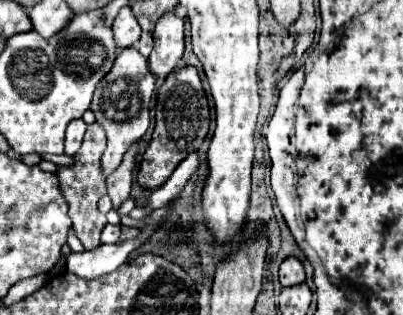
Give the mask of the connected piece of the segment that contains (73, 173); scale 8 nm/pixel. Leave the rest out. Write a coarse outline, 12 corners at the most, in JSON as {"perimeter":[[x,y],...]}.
{"perimeter":[[89,125],[59,189],[85,249],[107,225],[97,201],[107,193],[99,159],[105,131]]}

